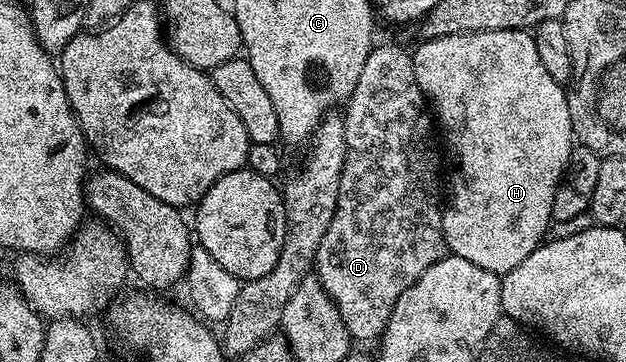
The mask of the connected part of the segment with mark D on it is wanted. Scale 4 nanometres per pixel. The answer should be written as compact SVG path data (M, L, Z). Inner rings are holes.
M375 44L370 50L368 59L364 63L364 71L360 71L360 83L356 83L356 91L352 91L350 100L345 102L344 120L346 123L346 158L342 164L340 175L340 191L336 199L336 215L332 215L332 223L328 223L328 231L324 231L324 239L318 248L318 254L314 260L316 276L324 291L336 303L336 311L340 311L340 319L348 327L351 338L358 341L377 342L386 332L386 324L392 315L392 307L396 307L396 299L432 267L442 257L447 256L448 250L444 231L442 230L442 210L444 208L444 185L438 182L438 149L434 146L434 133L436 137L436 125L432 120L431 110L428 108L427 98L423 97L420 87L416 83L416 71L414 70L414 58L409 52L405 53L398 45Z

